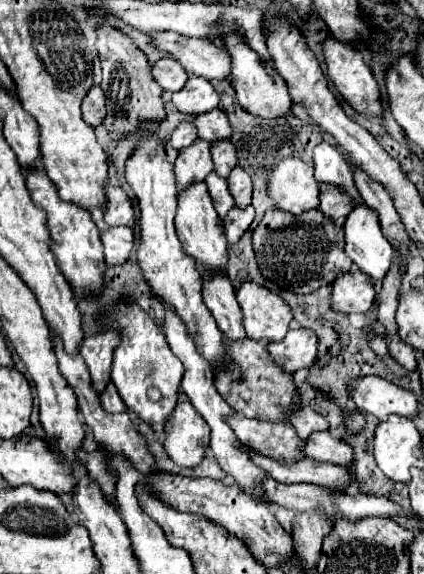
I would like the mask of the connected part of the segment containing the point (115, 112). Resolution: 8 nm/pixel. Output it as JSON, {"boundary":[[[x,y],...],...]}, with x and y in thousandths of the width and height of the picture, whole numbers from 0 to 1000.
{"boundary":[[[248,38],[229,45],[224,84],[243,122],[238,153],[252,171],[252,206],[243,209],[243,220],[262,230],[262,240],[290,240],[290,233],[318,233],[328,223],[337,223],[342,213],[380,209],[389,202],[384,171],[380,171],[384,157],[356,136],[351,105],[323,84],[323,77],[285,52]]]}

